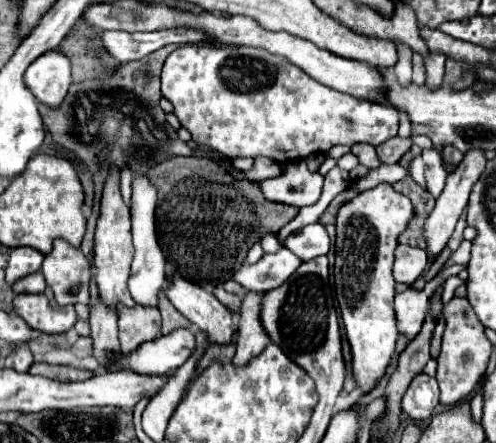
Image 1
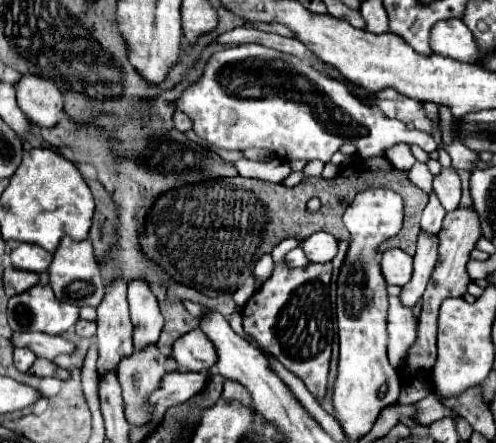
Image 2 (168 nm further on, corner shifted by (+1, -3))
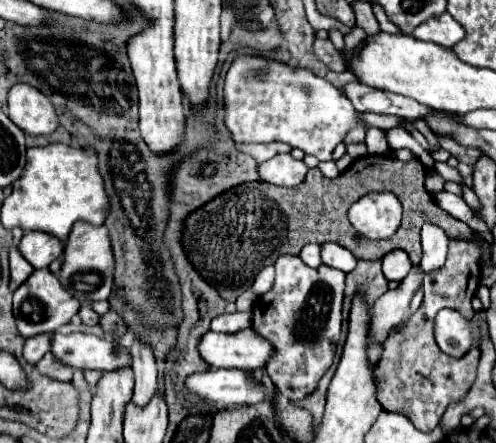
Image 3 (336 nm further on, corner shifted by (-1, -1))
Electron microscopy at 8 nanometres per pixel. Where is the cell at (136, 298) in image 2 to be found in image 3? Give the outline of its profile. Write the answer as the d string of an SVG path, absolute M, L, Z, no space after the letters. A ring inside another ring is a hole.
M134 340L130 354L132 354L132 370L134 370L134 380L136 380L132 402L136 406L144 406L158 392L156 360L152 356L152 348L140 340Z

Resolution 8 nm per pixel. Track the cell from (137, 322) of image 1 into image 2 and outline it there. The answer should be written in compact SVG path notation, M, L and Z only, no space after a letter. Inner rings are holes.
M150 344L150 346L138 348L130 356L120 360L120 364L118 364L118 378L120 378L120 386L122 386L122 396L124 396L124 414L126 414L126 420L130 424L140 426L140 424L150 420L152 406L146 402L146 396L152 390L158 388L160 378L166 374L166 368L168 368L166 360L168 358L160 352L158 344Z

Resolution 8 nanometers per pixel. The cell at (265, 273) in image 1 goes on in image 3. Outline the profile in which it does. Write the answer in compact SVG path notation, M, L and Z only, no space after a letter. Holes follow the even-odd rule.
M308 244L308 246L304 246L302 252L300 252L300 256L302 256L302 260L304 260L308 266L312 266L312 268L318 268L318 266L322 264L320 244Z

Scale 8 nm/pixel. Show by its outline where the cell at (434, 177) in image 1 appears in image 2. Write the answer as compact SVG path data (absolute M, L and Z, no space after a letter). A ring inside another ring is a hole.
M432 190L430 192L430 200L428 200L428 204L424 208L424 214L422 214L422 222L420 222L422 224L422 230L426 230L430 234L440 232L440 226L442 226L444 216L446 216L446 210L442 208L436 192Z

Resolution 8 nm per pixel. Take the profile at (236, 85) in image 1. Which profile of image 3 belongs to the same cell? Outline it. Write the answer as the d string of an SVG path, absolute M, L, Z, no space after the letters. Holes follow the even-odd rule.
M258 56L234 60L226 74L224 96L226 126L236 142L284 142L318 160L332 160L332 150L356 124L362 124L348 98L324 78Z

